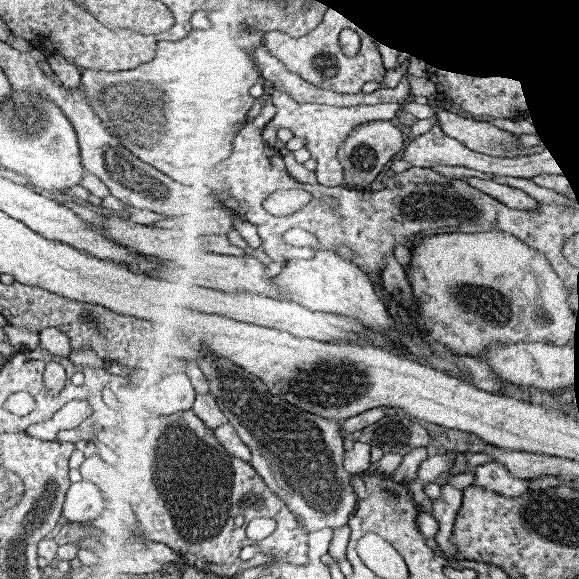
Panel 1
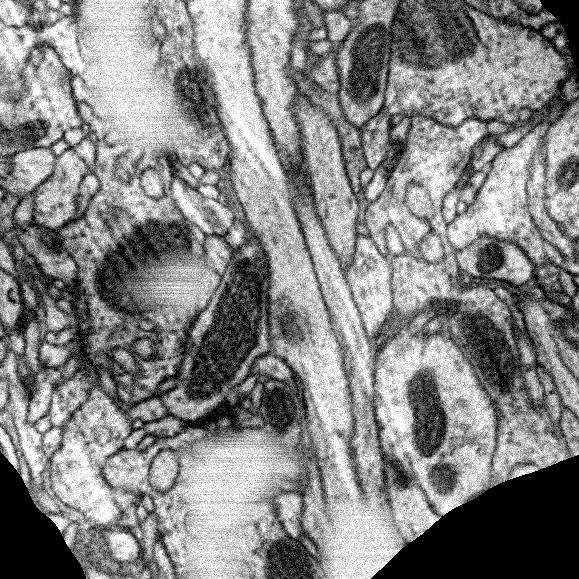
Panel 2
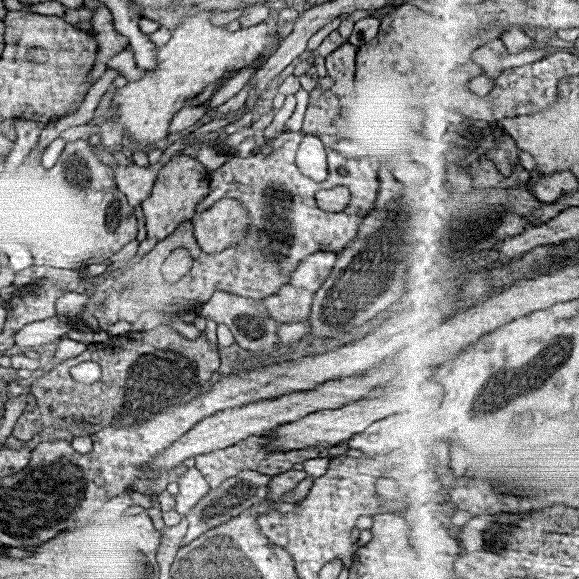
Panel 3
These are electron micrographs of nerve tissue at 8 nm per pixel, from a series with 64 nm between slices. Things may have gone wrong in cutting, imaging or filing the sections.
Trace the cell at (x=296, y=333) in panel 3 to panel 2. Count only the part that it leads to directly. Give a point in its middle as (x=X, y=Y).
(x=238, y=234)

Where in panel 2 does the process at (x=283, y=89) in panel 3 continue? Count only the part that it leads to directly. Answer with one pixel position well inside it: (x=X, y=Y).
(x=52, y=356)

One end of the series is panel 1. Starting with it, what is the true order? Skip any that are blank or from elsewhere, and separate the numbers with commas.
1, 2, 3

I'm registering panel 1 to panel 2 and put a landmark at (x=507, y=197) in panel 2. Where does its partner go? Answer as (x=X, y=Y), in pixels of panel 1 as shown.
(x=320, y=123)

